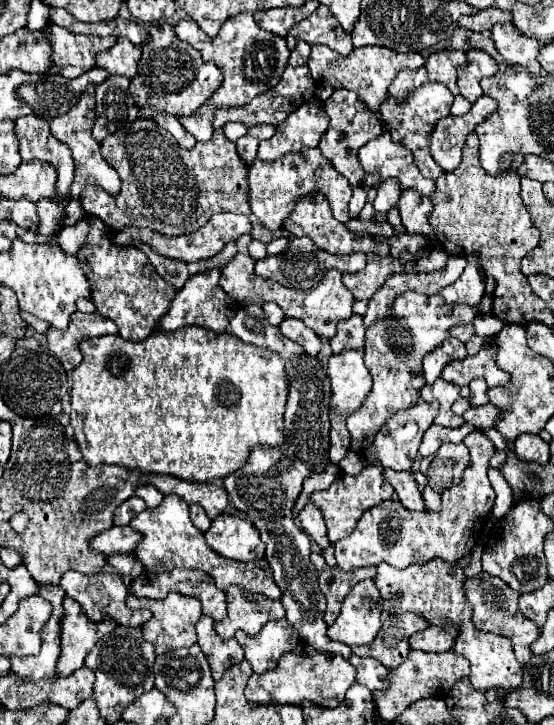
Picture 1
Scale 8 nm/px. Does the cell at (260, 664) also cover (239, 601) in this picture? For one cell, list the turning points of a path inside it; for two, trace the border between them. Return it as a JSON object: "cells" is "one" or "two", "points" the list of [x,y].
{"cells":"two","points":[[235,637],[237,631],[244,631],[248,636],[257,636],[268,622],[285,618]]}

